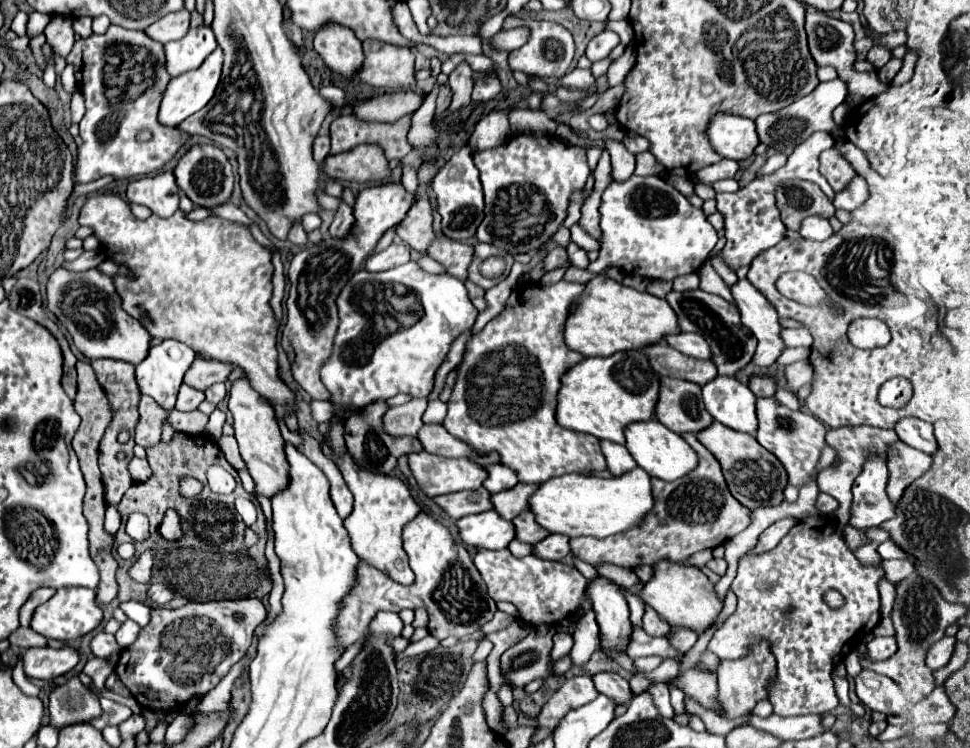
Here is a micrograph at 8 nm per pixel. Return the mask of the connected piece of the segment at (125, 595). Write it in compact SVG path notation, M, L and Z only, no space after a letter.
M123 560L123 570L117 572L117 580L119 580L119 600L125 602L125 600L139 600L143 604L147 604L147 592L145 592L145 586L135 586L135 580L131 580L127 576L127 570L125 570L125 560Z

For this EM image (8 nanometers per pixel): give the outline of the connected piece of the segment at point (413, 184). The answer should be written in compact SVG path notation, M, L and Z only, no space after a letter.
M404 166L402 168L402 184L410 193L414 193L418 186L417 170L418 167L411 166Z

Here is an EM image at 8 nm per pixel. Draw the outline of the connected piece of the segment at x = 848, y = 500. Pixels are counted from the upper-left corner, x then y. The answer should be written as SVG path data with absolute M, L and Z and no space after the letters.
M841 426L841 428L835 428L835 430L829 430L827 434L827 444L831 448L835 448L835 454L837 454L837 464L829 464L827 468L823 468L819 472L819 478L817 478L817 486L821 492L833 496L837 502L839 502L839 508L833 512L833 516L839 520L839 524L847 524L850 518L850 508L852 504L852 492L851 487L853 480L855 480L855 474L861 472L861 464L865 460L865 454L867 452L877 452L887 456L887 446L897 442L897 434L893 430L885 430L885 428L875 428L875 426Z

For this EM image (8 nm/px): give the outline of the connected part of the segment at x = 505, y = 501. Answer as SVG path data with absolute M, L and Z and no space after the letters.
M517 484L511 490L499 492L491 496L491 502L495 506L495 510L507 518L513 520L515 516L519 516L521 512L529 510L529 496L539 488L539 484Z

